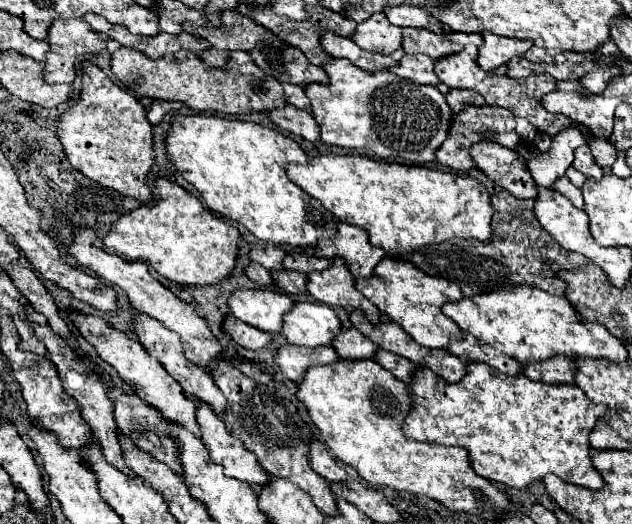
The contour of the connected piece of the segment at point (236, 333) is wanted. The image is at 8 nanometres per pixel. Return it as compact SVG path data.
M228 315L224 319L224 329L228 331L228 335L242 347L252 349L252 351L262 351L264 347L270 345L270 335L266 331L258 331L256 327L242 323L240 319L236 319L234 315Z

